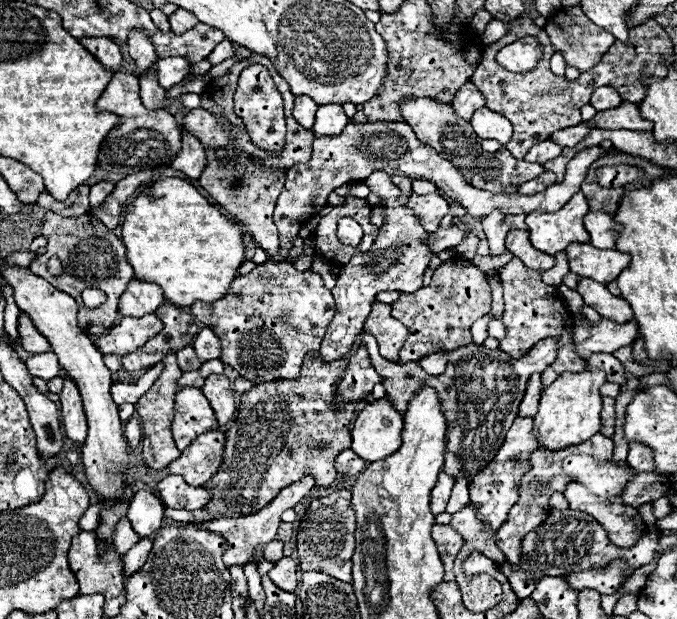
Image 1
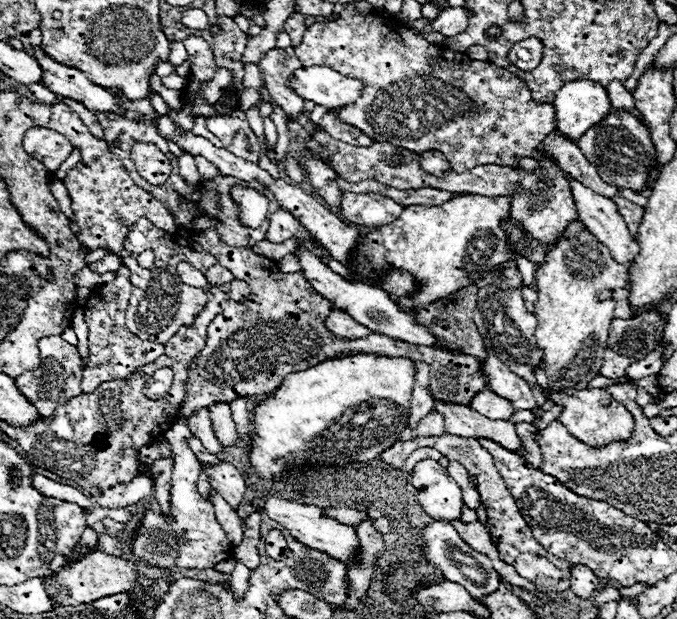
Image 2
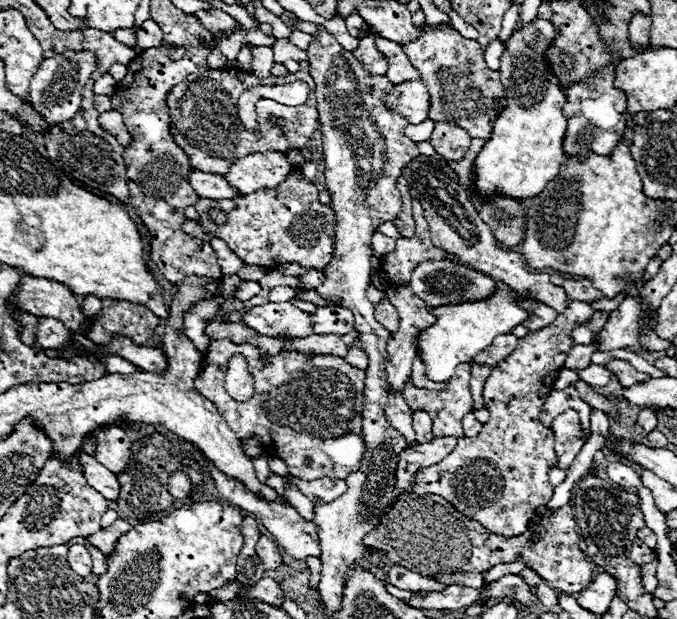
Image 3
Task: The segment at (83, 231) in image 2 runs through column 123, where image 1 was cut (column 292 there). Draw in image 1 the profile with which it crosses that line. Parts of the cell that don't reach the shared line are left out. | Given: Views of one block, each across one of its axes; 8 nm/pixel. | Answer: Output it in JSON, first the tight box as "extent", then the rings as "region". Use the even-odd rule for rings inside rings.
{"extent":[270,122,610,262],"region":[[[350,122],[338,136],[314,138],[312,148],[314,148],[312,158],[308,162],[294,164],[286,170],[286,184],[274,210],[274,224],[280,230],[280,248],[274,256],[270,256],[270,260],[274,262],[288,260],[290,250],[294,248],[298,230],[304,226],[304,222],[310,216],[322,210],[322,206],[328,202],[328,196],[338,186],[364,180],[376,170],[408,176],[412,180],[430,180],[438,186],[438,190],[442,190],[442,196],[456,200],[460,206],[468,210],[468,214],[482,220],[484,216],[488,216],[488,212],[492,212],[492,208],[500,208],[504,214],[522,214],[522,212],[528,214],[536,210],[554,212],[556,208],[562,208],[576,194],[576,190],[580,190],[580,184],[584,182],[584,176],[588,174],[590,164],[604,152],[610,152],[606,148],[588,148],[584,152],[578,152],[568,164],[568,172],[562,184],[554,184],[540,196],[520,196],[520,194],[508,196],[508,194],[484,192],[480,188],[466,184],[462,172],[456,166],[452,166],[448,160],[444,160],[432,146],[420,142],[406,122],[364,122],[364,124]]]}

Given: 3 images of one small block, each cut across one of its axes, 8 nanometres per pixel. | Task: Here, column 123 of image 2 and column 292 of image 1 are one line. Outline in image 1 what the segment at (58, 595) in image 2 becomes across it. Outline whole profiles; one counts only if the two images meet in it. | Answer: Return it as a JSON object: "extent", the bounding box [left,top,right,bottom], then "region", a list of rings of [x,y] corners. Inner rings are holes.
{"extent":[268,556,296,592],"region":[[[284,556],[282,560],[276,562],[276,566],[268,572],[268,578],[280,588],[280,590],[286,590],[286,592],[294,592],[296,590],[296,562],[288,556]]]}

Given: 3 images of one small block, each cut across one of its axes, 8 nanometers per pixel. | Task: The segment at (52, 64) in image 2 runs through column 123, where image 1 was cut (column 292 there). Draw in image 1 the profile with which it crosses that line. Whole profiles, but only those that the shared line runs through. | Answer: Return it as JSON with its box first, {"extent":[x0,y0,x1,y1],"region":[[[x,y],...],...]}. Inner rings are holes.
{"extent":[292,96,318,130],"region":[[[296,96],[294,108],[292,108],[292,116],[296,118],[296,122],[300,126],[312,130],[314,116],[316,116],[316,108],[318,108],[318,104],[312,98],[308,98],[308,96]]]}

